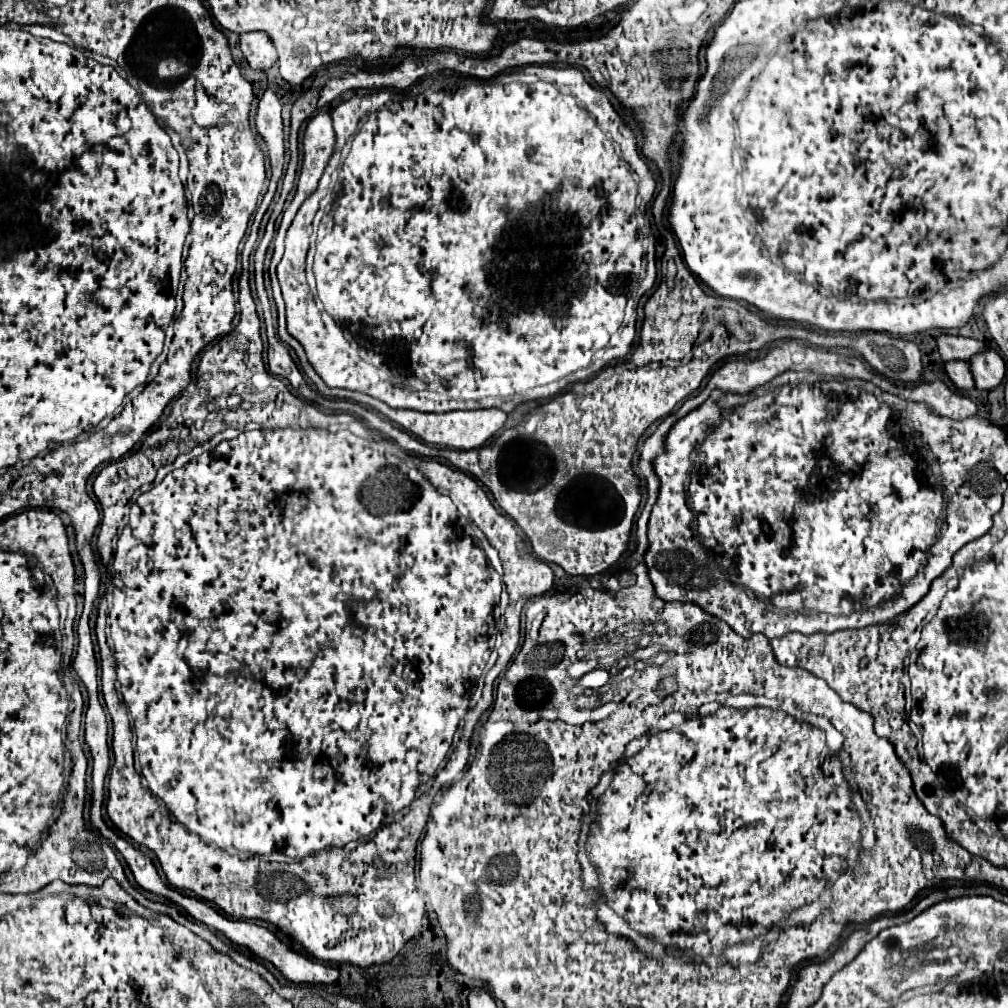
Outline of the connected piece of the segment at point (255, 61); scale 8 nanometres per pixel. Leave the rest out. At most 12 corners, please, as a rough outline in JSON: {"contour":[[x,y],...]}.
{"contour":[[262,31],[240,35],[248,65],[268,71],[276,63],[276,49]]}

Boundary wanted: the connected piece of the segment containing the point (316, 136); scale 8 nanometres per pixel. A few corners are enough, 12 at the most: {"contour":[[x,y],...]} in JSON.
{"contour":[[328,111],[304,131],[304,159],[296,195],[274,237],[270,275],[284,253],[284,233],[334,153],[336,135]]}

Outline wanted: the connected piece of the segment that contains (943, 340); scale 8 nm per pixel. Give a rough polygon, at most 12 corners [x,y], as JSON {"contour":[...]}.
{"contour":[[940,335],[944,361],[970,361],[988,347],[976,339]]}

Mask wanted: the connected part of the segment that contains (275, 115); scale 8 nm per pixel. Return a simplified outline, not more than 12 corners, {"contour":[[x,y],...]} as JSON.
{"contour":[[260,97],[256,129],[268,147],[272,177],[262,205],[270,205],[286,153],[280,101]]}

